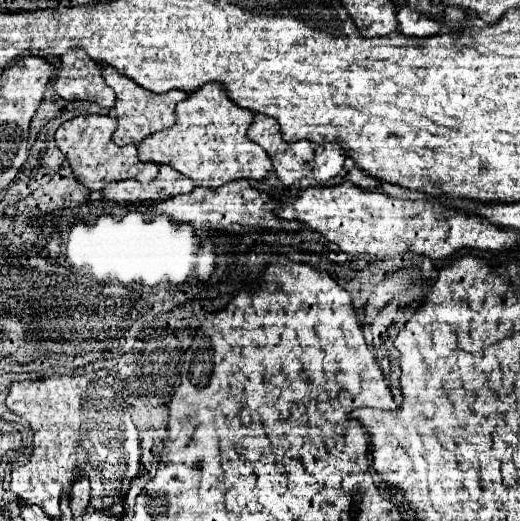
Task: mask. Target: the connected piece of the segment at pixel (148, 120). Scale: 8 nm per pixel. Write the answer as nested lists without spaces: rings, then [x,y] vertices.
[[[101,65],[101,75],[107,81],[107,85],[115,91],[117,101],[115,101],[115,113],[117,113],[117,123],[119,127],[113,133],[113,141],[117,145],[129,145],[129,143],[139,143],[141,139],[145,139],[149,133],[157,133],[163,131],[167,127],[173,125],[175,121],[175,105],[183,99],[187,99],[185,91],[169,91],[165,95],[157,95],[157,93],[149,93],[147,89],[141,89],[141,85],[137,85],[135,81],[131,81],[129,77],[117,73],[113,67],[109,65]]]

